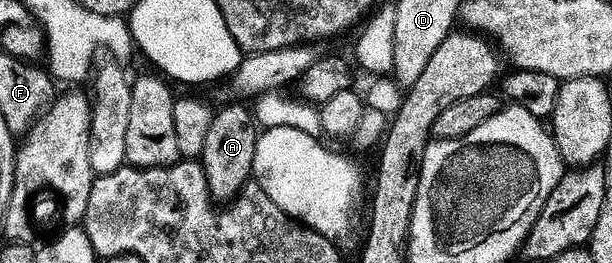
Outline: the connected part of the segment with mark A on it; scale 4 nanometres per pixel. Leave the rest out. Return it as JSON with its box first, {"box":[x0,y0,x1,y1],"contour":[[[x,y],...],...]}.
{"box":[200,104,260,198],"contour":[[[234,104],[215,111],[212,130],[204,141],[200,163],[206,175],[206,185],[216,198],[236,193],[246,183],[251,183],[256,162],[256,146],[260,135],[253,111],[247,106]]]}

